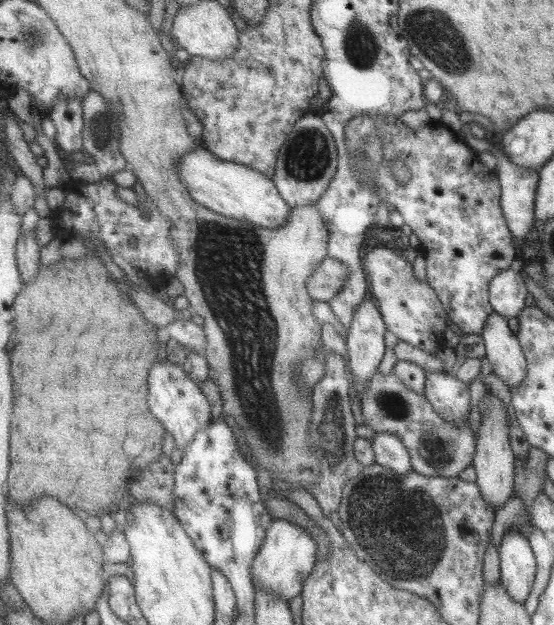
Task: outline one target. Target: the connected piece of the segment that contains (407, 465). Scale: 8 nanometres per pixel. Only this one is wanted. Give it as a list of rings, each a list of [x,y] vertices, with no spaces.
[[[376,433],[370,441],[375,452],[376,464],[390,468],[401,476],[405,476],[413,470],[410,453],[396,436]]]

